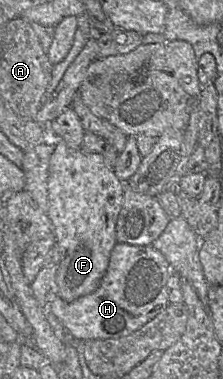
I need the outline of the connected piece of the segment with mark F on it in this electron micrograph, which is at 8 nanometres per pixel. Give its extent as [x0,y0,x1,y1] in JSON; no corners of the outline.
[48,137,124,302]

